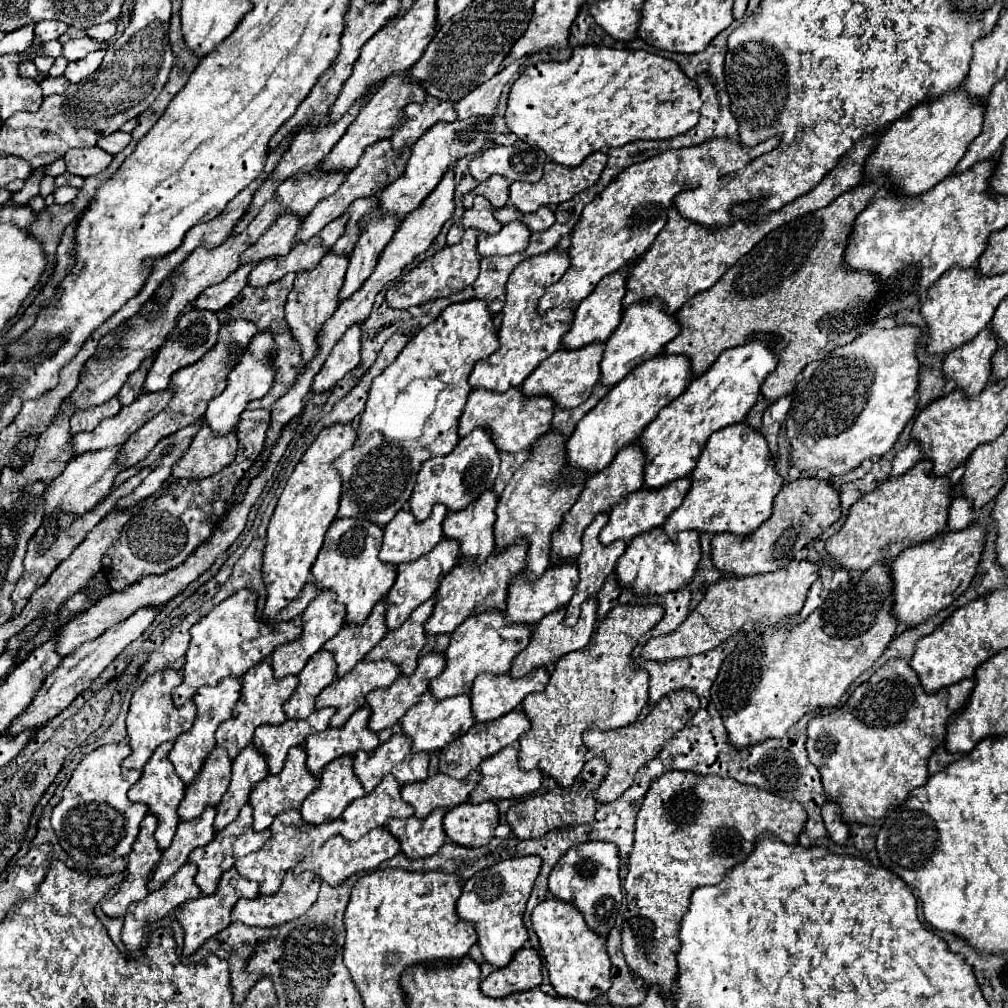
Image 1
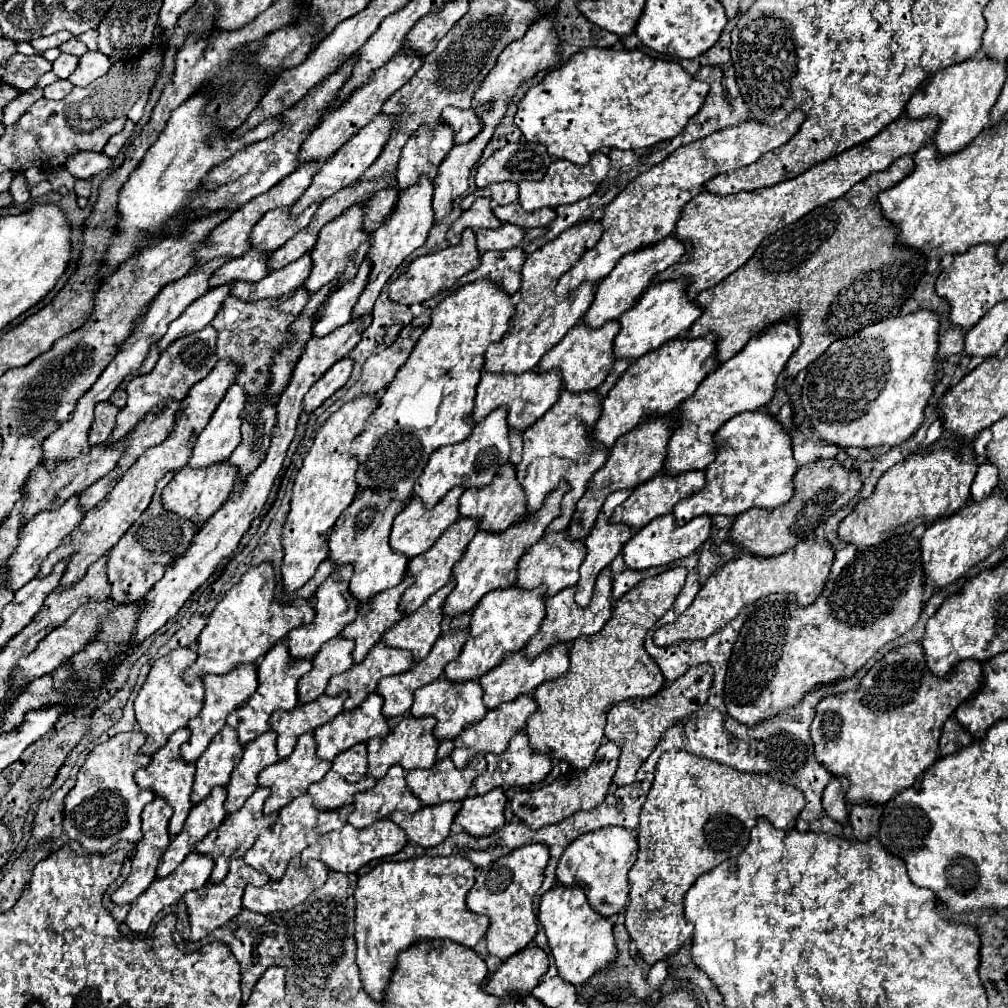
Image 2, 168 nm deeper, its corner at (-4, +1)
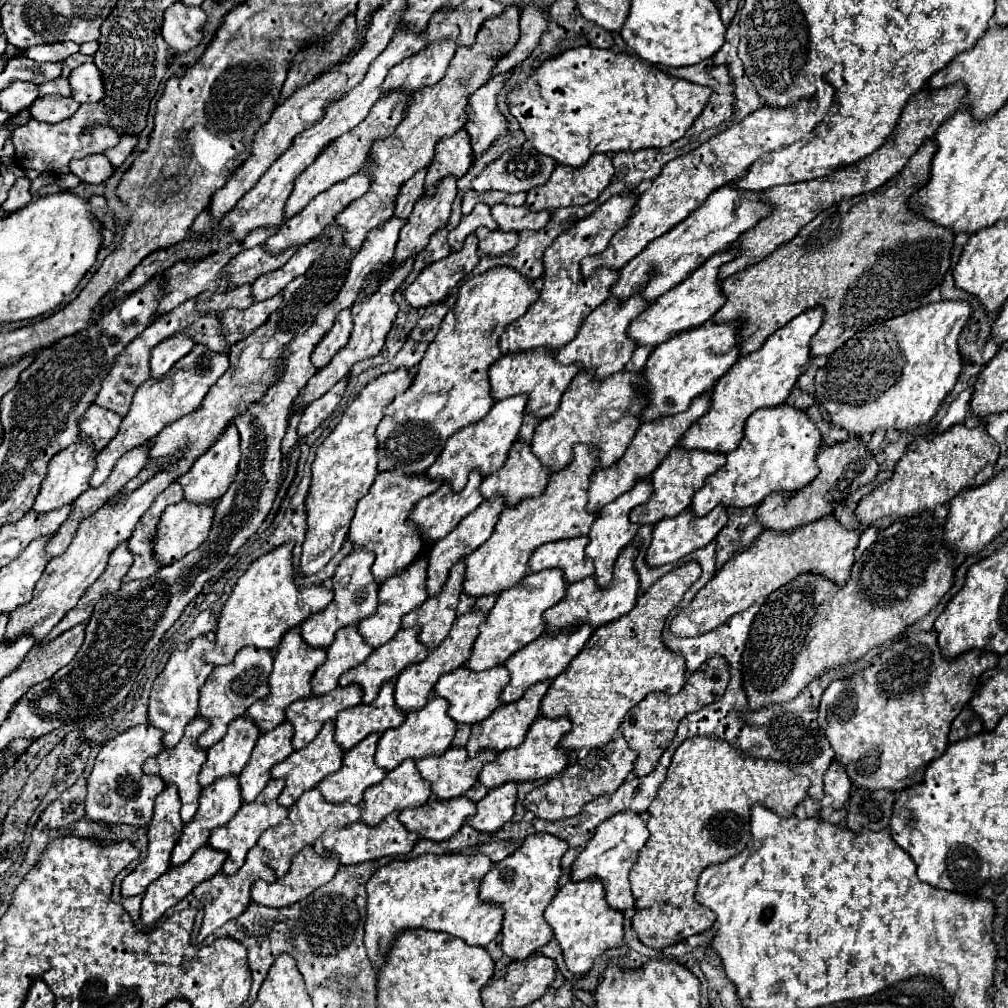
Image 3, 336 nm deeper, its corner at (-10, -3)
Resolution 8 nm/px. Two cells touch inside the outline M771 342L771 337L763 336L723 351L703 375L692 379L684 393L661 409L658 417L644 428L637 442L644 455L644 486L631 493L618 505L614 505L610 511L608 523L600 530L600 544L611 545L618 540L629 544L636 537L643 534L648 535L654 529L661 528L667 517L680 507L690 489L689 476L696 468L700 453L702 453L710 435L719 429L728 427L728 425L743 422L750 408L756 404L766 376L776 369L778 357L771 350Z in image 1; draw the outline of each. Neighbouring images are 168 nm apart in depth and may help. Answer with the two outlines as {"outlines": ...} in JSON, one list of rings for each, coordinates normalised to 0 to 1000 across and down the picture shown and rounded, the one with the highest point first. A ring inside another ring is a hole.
{"outlines":[[[[757,333],[717,348],[697,372],[687,376],[679,390],[656,406],[653,414],[639,425],[632,440],[639,451],[639,482],[642,485],[656,485],[684,473],[704,432],[722,422],[737,419],[750,401],[760,373],[771,364],[772,354],[765,347],[765,339],[765,334]]],[[[684,473],[674,475],[656,485],[642,485],[641,482],[632,485],[619,497],[609,501],[604,510],[604,516],[595,526],[594,537],[597,541],[606,541],[610,537],[619,537],[624,540],[631,533],[644,530],[649,525],[656,524],[663,512],[671,507],[679,497],[681,489],[685,485]]]]}

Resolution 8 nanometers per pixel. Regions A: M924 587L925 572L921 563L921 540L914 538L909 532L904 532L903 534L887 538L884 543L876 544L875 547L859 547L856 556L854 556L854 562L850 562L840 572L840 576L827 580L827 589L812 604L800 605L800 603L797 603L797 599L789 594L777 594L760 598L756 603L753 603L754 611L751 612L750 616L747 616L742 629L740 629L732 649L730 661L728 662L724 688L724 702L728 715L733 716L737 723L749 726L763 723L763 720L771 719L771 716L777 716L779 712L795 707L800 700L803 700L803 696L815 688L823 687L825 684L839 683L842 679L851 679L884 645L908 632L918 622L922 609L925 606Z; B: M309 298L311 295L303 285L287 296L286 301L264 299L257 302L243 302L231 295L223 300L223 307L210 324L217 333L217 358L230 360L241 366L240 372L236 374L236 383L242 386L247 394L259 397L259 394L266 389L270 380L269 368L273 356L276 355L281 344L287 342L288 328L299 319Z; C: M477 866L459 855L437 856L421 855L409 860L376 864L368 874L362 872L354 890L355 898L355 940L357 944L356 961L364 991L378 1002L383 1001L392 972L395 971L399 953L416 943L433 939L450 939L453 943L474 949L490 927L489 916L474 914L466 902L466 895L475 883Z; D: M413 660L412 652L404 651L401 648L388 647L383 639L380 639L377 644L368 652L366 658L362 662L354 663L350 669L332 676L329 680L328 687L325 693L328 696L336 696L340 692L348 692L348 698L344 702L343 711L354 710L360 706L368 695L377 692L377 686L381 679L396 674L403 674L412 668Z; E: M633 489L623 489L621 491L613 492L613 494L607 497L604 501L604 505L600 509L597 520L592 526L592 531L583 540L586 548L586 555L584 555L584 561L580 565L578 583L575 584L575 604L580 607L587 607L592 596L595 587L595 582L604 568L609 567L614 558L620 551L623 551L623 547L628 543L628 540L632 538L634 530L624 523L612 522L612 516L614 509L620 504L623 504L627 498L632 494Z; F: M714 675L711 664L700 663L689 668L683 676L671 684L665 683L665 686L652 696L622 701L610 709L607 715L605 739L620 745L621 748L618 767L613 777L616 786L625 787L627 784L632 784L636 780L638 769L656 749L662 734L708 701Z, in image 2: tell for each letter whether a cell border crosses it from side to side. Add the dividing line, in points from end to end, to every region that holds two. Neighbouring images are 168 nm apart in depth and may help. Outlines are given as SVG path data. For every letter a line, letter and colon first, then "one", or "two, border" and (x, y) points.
A: one
B: one
C: one
D: one
E: one
F: one

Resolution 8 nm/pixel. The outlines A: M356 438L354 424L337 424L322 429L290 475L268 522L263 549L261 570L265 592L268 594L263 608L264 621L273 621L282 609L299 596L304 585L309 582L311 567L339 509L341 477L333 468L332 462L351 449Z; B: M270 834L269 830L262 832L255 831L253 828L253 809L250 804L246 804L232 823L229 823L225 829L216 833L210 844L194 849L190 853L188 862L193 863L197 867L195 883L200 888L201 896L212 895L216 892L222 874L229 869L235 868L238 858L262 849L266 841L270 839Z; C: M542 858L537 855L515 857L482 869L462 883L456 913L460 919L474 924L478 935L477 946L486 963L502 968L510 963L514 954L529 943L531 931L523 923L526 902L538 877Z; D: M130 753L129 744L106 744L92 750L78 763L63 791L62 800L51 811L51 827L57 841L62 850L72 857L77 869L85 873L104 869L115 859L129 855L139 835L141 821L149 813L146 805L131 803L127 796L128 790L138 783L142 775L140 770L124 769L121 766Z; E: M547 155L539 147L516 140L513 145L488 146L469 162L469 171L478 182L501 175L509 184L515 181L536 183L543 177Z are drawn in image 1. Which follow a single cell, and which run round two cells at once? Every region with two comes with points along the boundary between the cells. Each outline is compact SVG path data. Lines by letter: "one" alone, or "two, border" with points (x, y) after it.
A: one
B: one
C: one
D: one
E: one

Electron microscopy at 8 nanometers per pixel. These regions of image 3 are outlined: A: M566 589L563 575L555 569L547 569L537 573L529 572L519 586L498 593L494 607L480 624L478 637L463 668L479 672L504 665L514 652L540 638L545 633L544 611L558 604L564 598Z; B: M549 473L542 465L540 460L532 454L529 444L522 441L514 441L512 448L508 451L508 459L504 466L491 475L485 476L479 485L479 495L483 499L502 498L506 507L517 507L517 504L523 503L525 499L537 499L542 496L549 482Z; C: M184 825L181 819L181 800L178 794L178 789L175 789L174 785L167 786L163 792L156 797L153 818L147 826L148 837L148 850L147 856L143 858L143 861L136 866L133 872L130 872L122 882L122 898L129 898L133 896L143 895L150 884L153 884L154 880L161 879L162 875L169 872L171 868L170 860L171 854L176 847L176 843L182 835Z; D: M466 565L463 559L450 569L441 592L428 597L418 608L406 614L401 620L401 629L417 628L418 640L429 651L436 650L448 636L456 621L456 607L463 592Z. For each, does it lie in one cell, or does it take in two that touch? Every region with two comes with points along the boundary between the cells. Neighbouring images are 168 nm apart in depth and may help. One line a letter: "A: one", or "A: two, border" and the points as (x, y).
A: one
B: one
C: one
D: one

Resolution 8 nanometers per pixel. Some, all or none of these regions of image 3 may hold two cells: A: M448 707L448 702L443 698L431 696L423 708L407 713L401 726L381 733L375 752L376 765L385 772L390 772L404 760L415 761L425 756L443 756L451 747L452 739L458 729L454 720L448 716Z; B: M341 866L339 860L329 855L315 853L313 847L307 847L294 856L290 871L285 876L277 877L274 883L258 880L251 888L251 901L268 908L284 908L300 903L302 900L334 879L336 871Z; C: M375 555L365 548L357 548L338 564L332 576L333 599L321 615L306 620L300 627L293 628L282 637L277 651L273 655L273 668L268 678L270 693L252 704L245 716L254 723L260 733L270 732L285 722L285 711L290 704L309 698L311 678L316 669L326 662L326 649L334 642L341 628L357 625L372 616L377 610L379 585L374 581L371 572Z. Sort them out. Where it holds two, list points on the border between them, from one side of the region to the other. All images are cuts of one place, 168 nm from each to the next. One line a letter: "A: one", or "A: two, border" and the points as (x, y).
A: one
B: one
C: two, border (299, 627), (301, 639), (311, 649), (322, 649), (324, 651)

